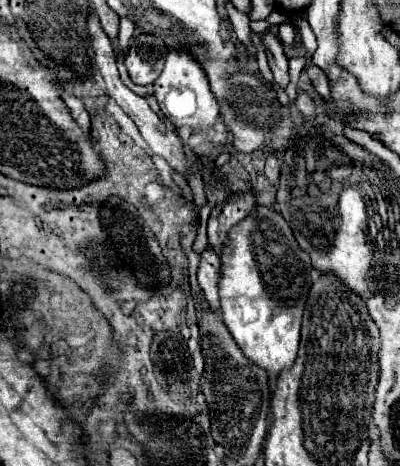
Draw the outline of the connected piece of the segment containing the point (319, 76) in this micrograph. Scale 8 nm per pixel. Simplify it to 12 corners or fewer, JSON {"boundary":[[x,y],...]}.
{"boundary":[[313,63],[305,65],[320,97],[330,100],[329,81]]}

